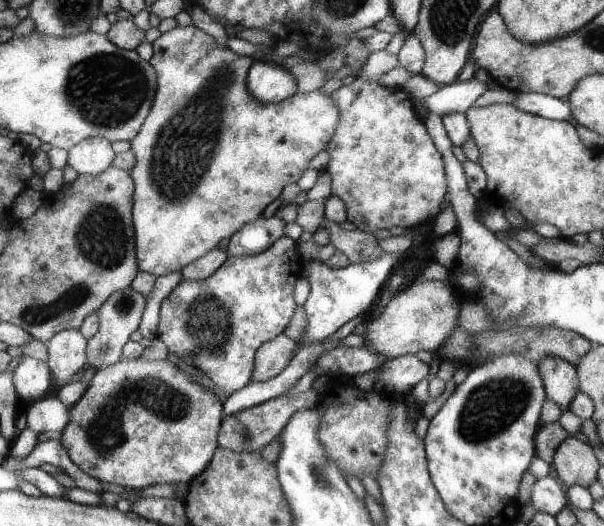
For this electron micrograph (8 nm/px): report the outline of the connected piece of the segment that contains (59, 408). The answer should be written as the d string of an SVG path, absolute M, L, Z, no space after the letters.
M50 393L41 400L23 408L27 417L27 427L37 434L50 433L51 439L60 440L63 427L70 419L70 410L55 393Z

